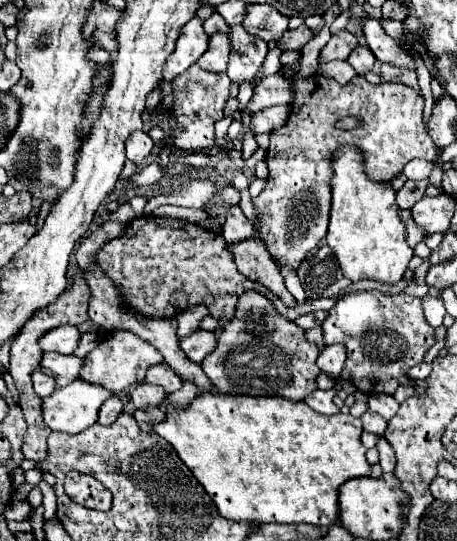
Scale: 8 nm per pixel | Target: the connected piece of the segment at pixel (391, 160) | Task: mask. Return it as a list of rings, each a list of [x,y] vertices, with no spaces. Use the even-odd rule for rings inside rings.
[[[283,68],[277,72],[281,78],[289,82],[293,100],[291,100],[291,114],[287,122],[271,132],[271,142],[267,148],[267,168],[269,178],[263,192],[253,198],[253,206],[257,210],[257,220],[253,222],[267,252],[273,256],[275,264],[279,268],[291,268],[299,270],[301,262],[307,258],[309,250],[319,246],[327,234],[329,226],[329,210],[331,210],[331,178],[333,178],[333,158],[339,148],[353,146],[359,150],[365,166],[365,174],[373,182],[391,182],[397,178],[405,164],[413,158],[423,158],[435,162],[439,158],[441,148],[429,140],[425,128],[423,128],[423,106],[425,98],[415,88],[401,84],[401,82],[387,82],[373,86],[363,76],[355,76],[349,84],[341,86],[333,78],[325,78],[321,74],[313,76],[299,76],[289,74]],[[343,118],[355,118],[357,126],[351,130],[339,130],[335,124]]]

